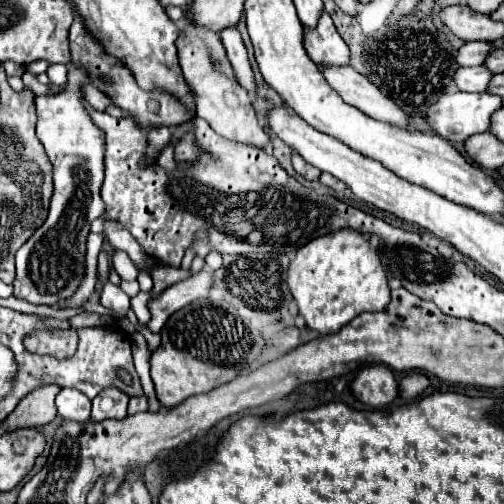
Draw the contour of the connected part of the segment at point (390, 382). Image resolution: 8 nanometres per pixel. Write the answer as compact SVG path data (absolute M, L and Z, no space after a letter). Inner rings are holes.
M382 365L364 367L352 383L352 393L364 405L374 409L392 403L398 395L398 383L394 373Z

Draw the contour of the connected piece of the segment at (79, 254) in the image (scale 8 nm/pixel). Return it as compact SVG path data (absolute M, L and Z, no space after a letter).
M68 65L68 83L62 93L52 99L36 97L36 135L44 145L54 167L54 193L50 213L32 239L16 253L14 297L28 303L58 303L74 295L84 277L86 237L90 223L104 213L100 187L104 181L104 133L92 123L82 107L80 85L88 83L88 73L76 65Z

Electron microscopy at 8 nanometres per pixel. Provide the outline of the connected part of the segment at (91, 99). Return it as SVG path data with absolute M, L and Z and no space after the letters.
M84 85L84 99L98 111L106 111L106 107L110 107L112 103L106 99L106 95L102 95L102 91L98 91L94 85Z

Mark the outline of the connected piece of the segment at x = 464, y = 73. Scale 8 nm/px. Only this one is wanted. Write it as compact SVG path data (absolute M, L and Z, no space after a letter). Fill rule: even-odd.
M480 65L480 67L460 67L452 79L460 91L486 91L488 81L492 73Z

